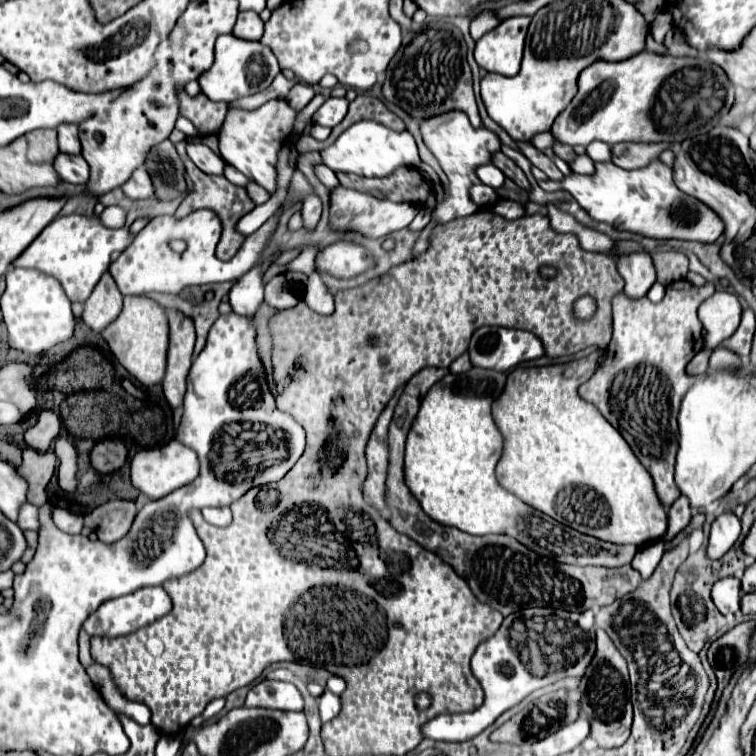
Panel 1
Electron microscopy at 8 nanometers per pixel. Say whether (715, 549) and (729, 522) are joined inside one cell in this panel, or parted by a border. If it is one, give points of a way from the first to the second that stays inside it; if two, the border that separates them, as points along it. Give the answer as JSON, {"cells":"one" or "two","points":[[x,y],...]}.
{"cells":"one","points":[[728,536]]}

